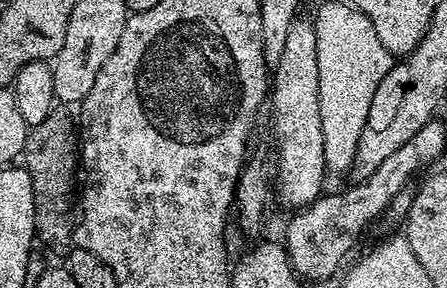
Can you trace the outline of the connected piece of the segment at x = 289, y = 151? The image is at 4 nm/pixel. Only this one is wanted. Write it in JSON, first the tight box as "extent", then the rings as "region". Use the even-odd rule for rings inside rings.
{"extent":[271,16,327,212],"region":[[[299,16],[287,31],[279,64],[271,70],[273,134],[277,137],[275,198],[296,212],[323,193],[327,167],[323,152],[323,122],[319,112],[319,52],[315,44],[313,18]]]}

